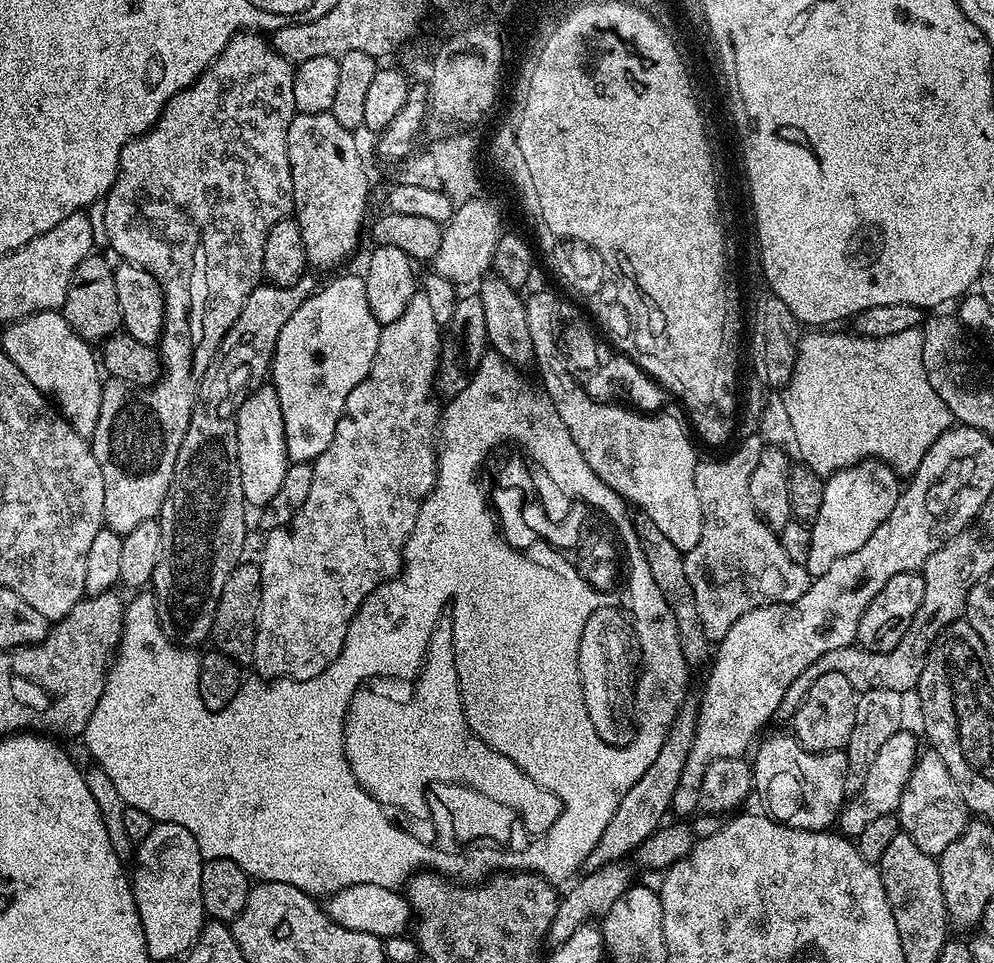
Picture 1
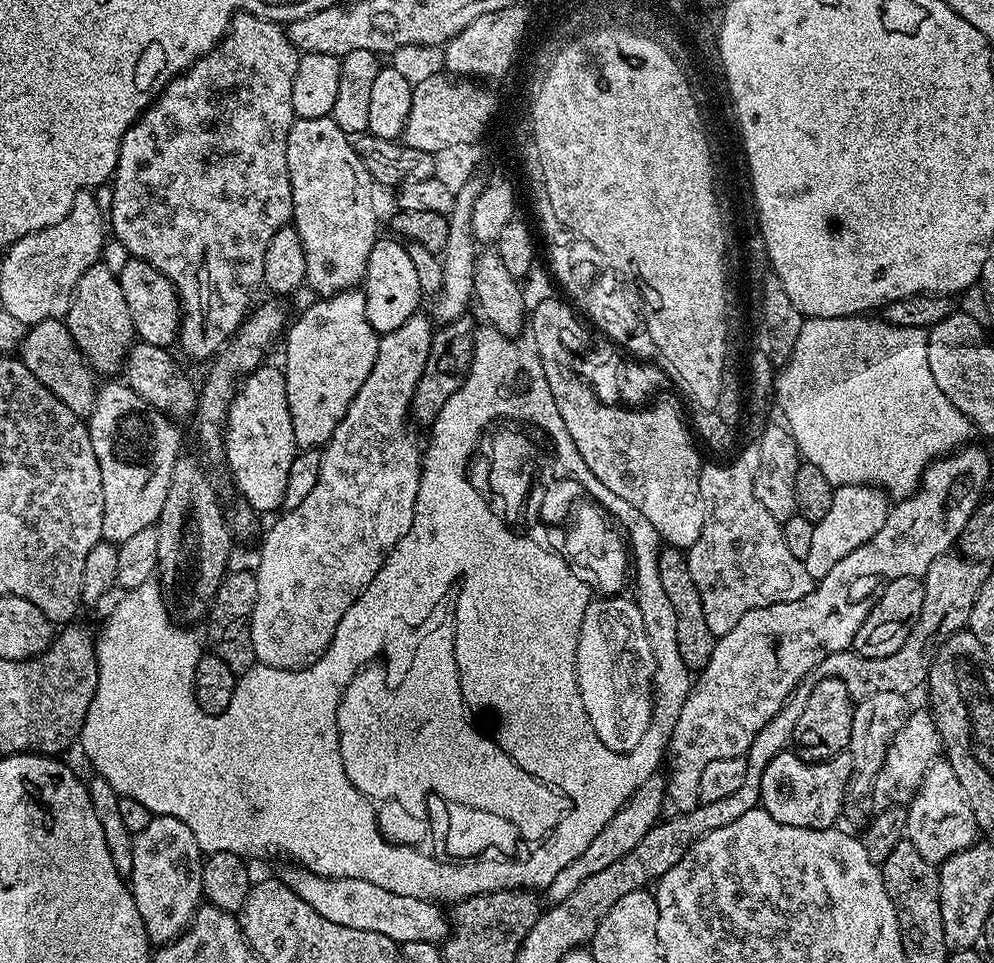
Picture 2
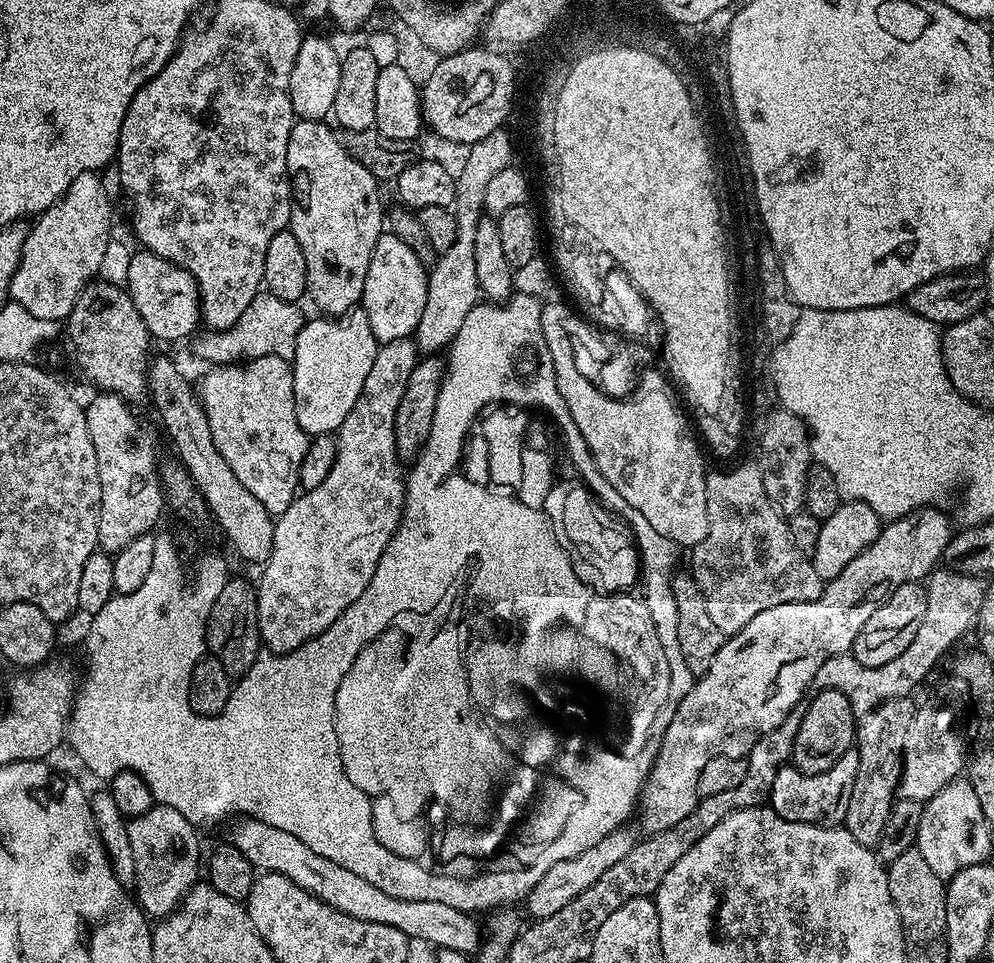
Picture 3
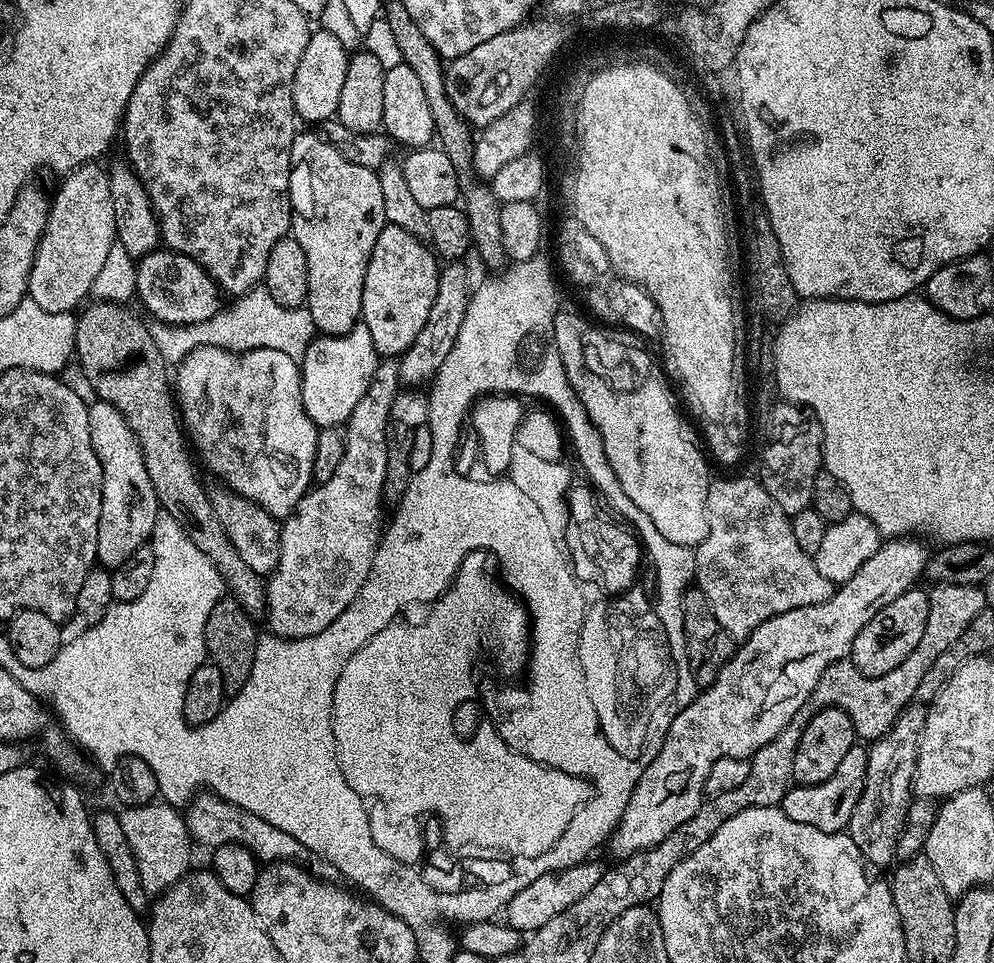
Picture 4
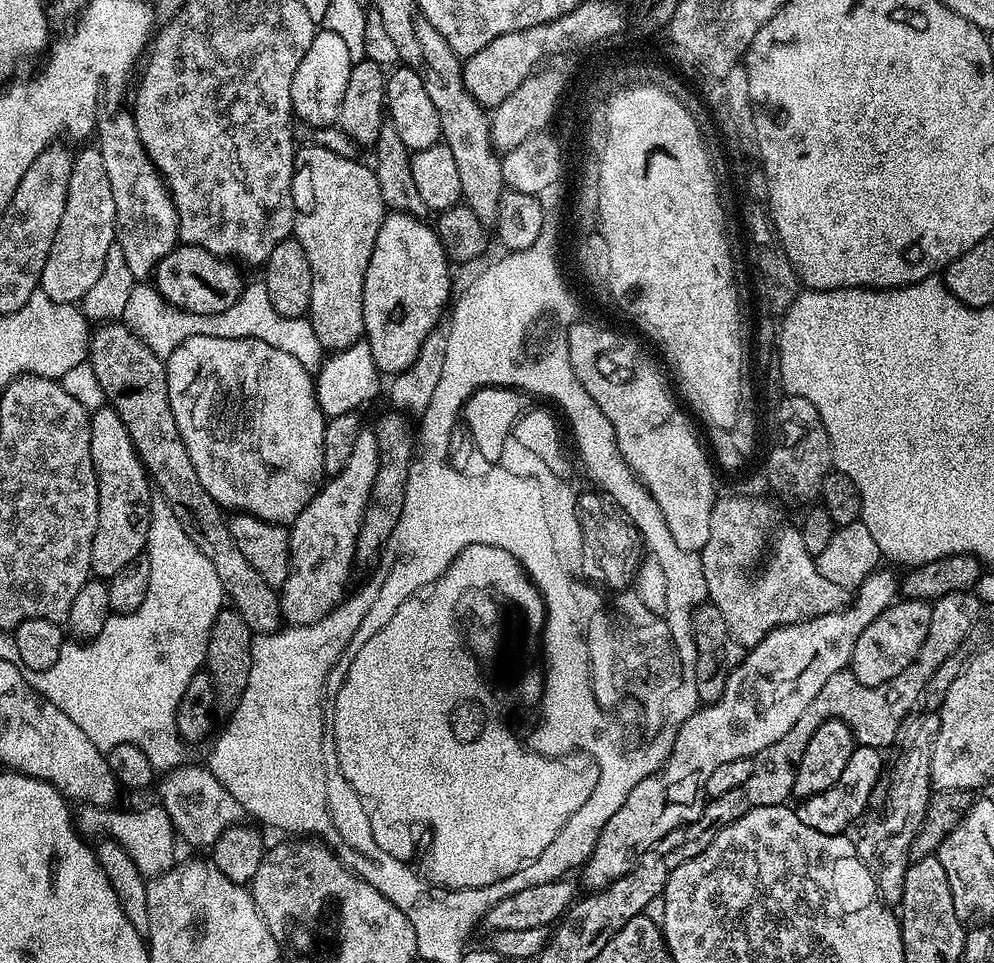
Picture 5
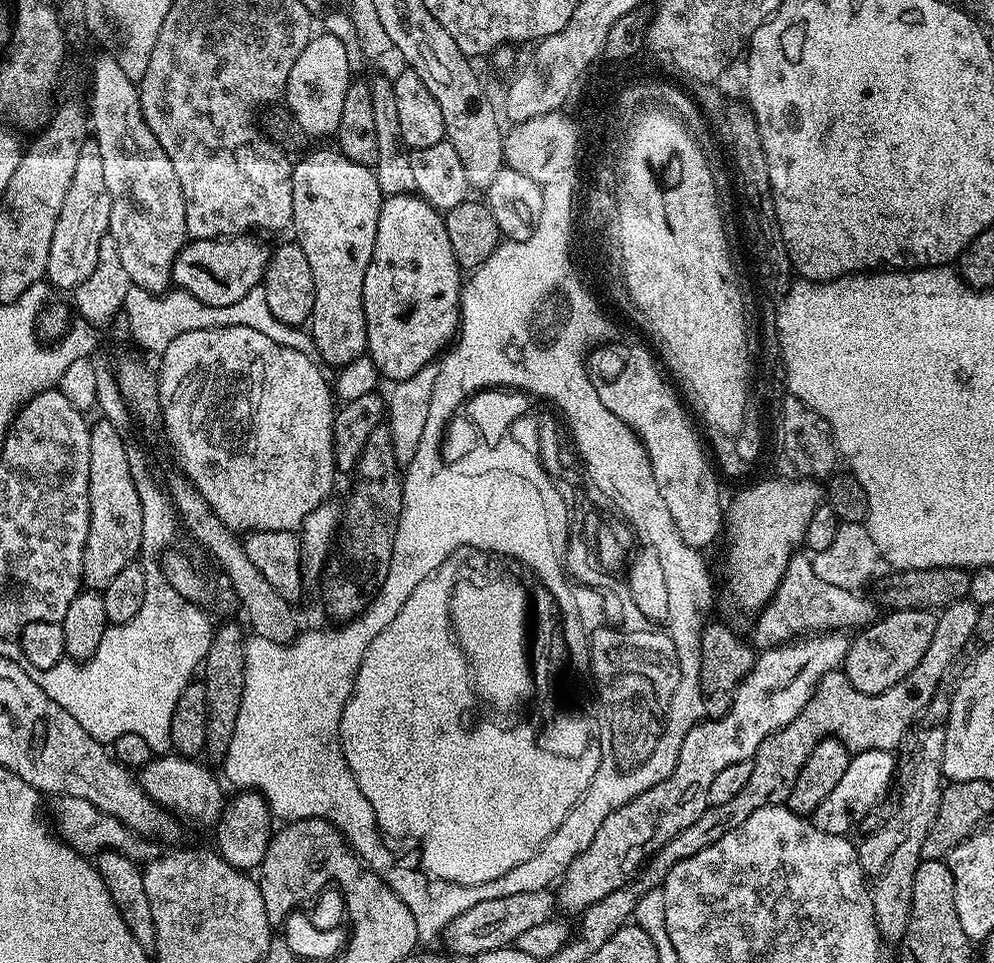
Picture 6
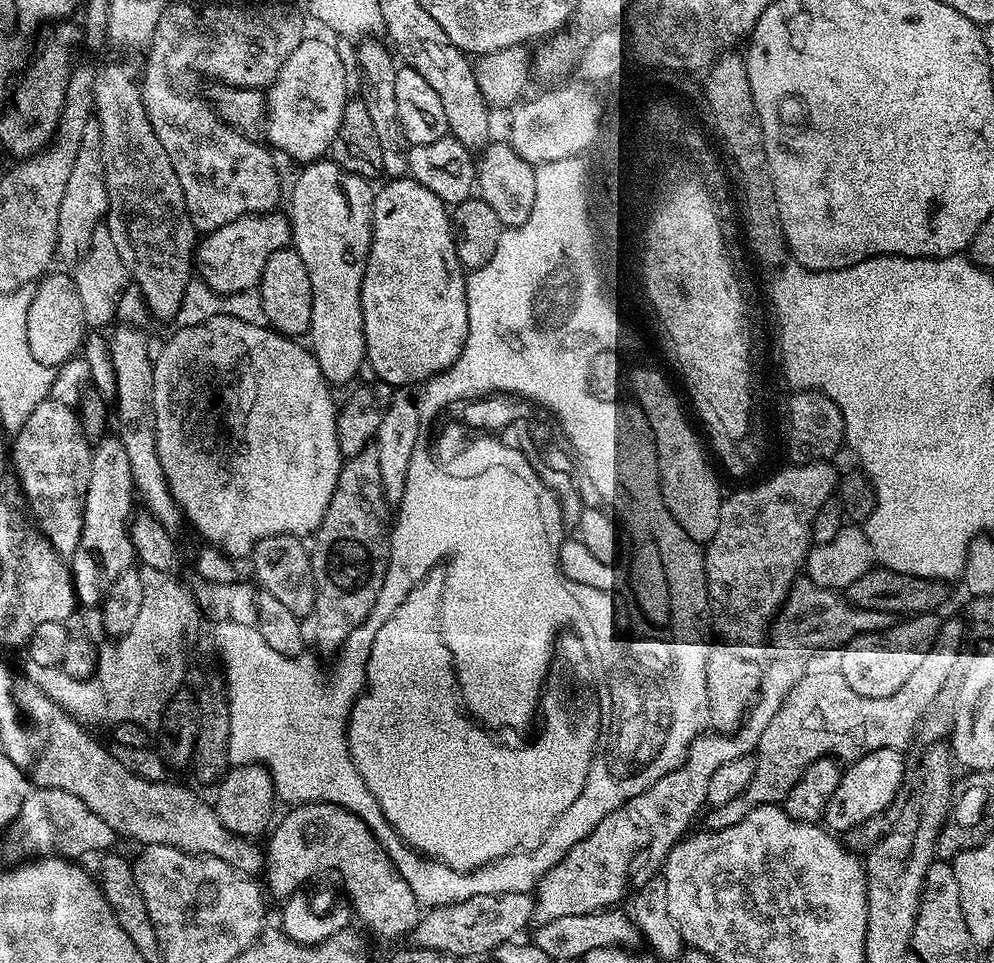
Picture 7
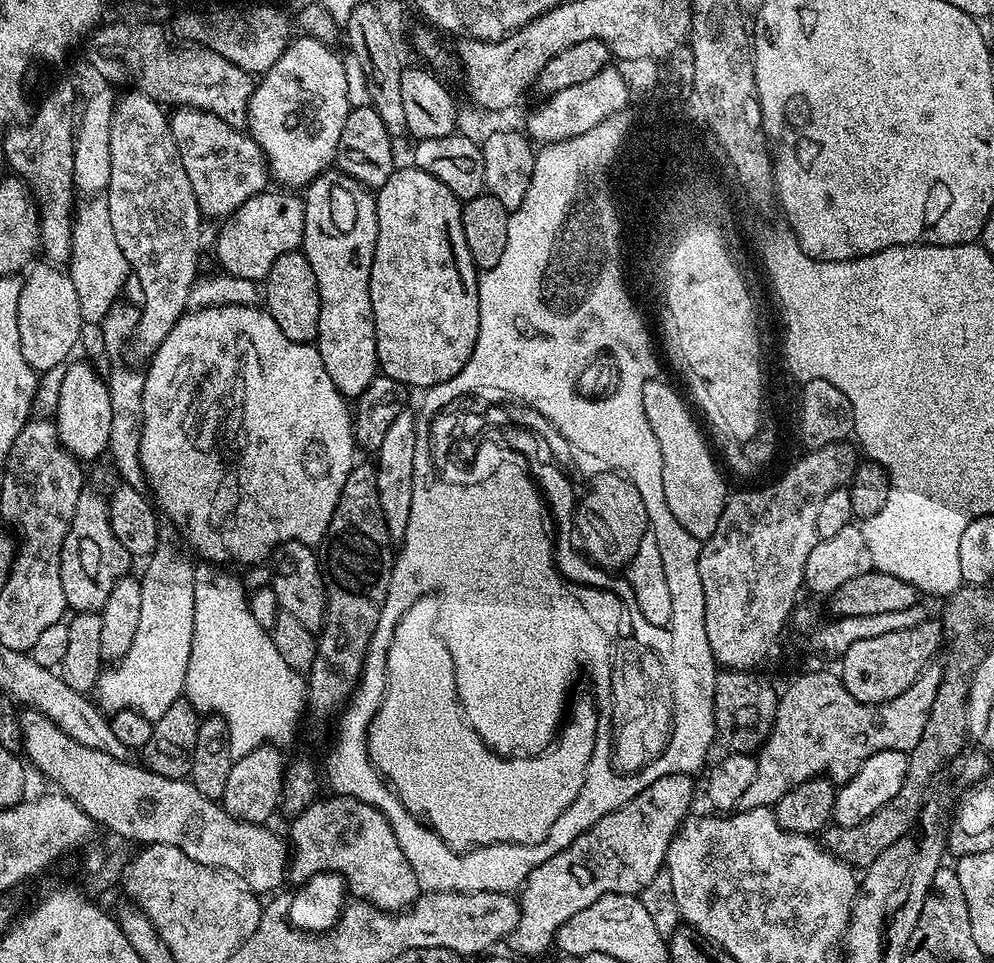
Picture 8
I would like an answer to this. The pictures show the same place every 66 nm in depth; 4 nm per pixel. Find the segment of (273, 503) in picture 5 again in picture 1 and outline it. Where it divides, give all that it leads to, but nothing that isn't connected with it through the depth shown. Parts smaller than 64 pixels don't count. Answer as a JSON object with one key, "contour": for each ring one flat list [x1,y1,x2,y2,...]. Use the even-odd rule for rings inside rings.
{"contour":[[271,386,257,387,242,402,236,415,236,433,238,434,238,466,242,474,244,499,253,509,259,510,278,494,282,478,290,463,286,450,286,434,282,422,282,406,278,402,276,389]]}

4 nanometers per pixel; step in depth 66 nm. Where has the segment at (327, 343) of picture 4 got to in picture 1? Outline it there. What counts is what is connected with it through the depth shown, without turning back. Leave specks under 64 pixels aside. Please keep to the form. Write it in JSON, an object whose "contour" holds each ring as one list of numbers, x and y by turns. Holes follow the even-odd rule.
{"contour":[[363,275,340,276,323,288,306,298,282,326,270,369,270,384,282,406,288,459,298,464,314,462,330,446,350,390,370,374,382,327,366,302]]}

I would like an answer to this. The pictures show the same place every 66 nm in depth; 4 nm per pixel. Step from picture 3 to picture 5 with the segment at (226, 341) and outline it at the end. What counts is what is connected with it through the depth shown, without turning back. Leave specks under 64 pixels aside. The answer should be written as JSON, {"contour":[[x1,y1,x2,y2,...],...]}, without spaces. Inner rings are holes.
{"contour":[[262,280,247,283,237,302,227,310,218,311,216,314,194,314,192,311,184,311,170,303,166,303,155,292,140,294,134,292,127,297,121,323,135,333,136,337,160,359,166,360,177,347,192,337,216,337,216,338,254,338,267,342,286,354,293,355,302,363,304,369,313,374,320,371,324,361,324,351,318,336,314,333,312,321,307,317,287,318,279,314,278,310,270,303,270,294]]}

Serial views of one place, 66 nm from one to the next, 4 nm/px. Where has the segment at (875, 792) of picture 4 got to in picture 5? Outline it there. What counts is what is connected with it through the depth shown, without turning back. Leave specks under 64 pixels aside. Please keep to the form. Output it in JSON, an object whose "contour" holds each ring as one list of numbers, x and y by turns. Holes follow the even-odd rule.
{"contour":[[932,710,917,711,902,722,895,742,896,765,892,768,892,777,889,778,888,789,884,792,884,805,881,808,873,807,864,813,859,825,860,833,854,836,858,854,876,879,876,891,880,899,888,906,900,903,902,886,910,863,910,842,914,842,932,799,928,763,939,729,940,717]]}

